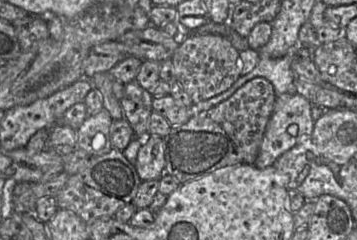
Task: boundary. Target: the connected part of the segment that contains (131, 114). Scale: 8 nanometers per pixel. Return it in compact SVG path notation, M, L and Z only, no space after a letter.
M133 80L125 84L124 97L120 100L124 118L132 127L135 137L145 138L149 133L150 116L153 112L152 93Z

